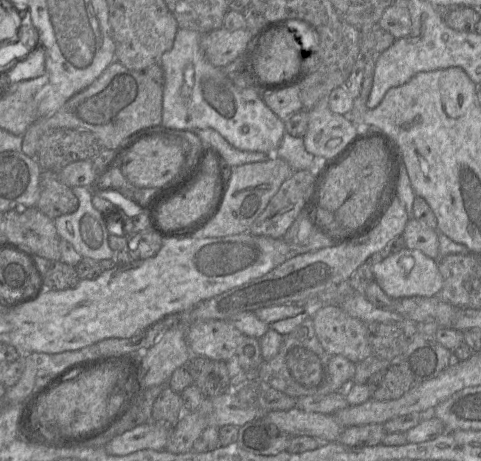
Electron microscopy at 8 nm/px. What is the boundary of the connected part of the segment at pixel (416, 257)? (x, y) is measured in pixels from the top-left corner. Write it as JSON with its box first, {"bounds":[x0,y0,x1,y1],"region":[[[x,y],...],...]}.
{"bounds":[374,248,443,299],"region":[[[403,248],[374,266],[374,281],[392,299],[436,296],[443,287],[438,262],[417,249]]]}

